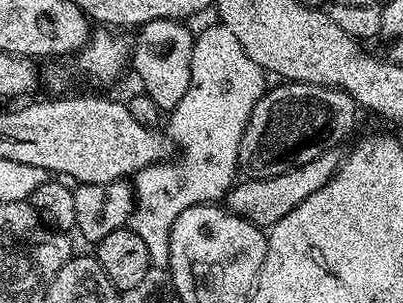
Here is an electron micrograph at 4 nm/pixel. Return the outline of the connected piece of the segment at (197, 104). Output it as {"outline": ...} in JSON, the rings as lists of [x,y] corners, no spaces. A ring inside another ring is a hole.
{"outline":[[[213,22],[210,28],[196,33],[187,94],[167,116],[167,135],[175,145],[176,156],[139,170],[131,180],[133,215],[128,227],[143,238],[154,269],[169,267],[169,231],[175,218],[191,206],[220,201],[238,179],[239,142],[251,110],[267,91],[265,80],[265,71],[247,58],[239,38],[225,24]]]}

